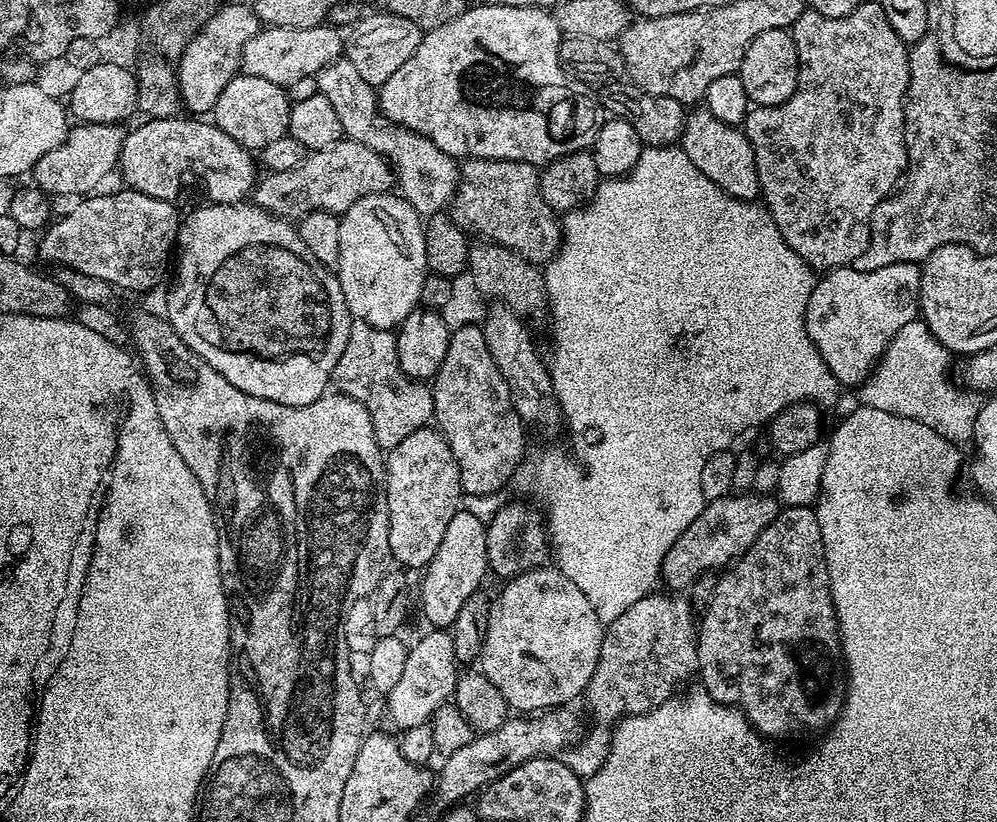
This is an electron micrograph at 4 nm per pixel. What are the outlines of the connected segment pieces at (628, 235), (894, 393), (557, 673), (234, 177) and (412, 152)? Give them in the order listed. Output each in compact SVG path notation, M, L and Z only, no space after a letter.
M678 146L641 147L640 157L634 162L634 166L625 176L601 179L596 186L596 192L592 195L592 199L579 208L573 208L571 212L563 217L562 243L557 248L556 255L543 265L542 273L544 288L548 291L550 316L552 312L552 340L556 343L552 348L552 362L550 360L552 391L557 404L560 406L563 419L566 421L566 428L568 424L569 430L572 431L572 452L576 455L563 456L560 452L544 452L540 456L540 469L536 472L536 492L540 495L545 510L548 511L548 516L546 515L546 532L550 540L568 540L568 532L564 532L564 516L560 516L560 512L564 512L564 504L624 504L624 516L628 516L628 508L632 508L632 512L636 512L636 508L640 508L640 516L648 516L648 512L652 512L652 516L656 516L656 520L664 520L664 544L668 544L668 540L672 540L672 536L678 539L682 534L682 530L686 530L686 526L690 526L690 522L694 522L694 518L698 518L698 514L704 509L706 501L702 494L702 466L706 466L708 457L712 455L714 450L720 450L728 446L728 443L735 436L743 434L744 428L752 428L755 424L765 425L786 406L796 404L800 400L809 401L817 406L832 404L836 400L838 385L834 374L826 366L825 360L818 353L813 340L806 334L806 322L804 321L806 318L806 306L810 302L812 287L815 286L817 281L814 270L806 262L802 262L802 258L798 258L798 254L794 254L794 250L790 250L790 246L786 246L786 238L782 238L782 234L778 230L774 218L768 213L767 207L756 202L739 200L723 192L717 184L710 182L710 178L706 178L706 174L702 174L702 170L698 170L698 166L694 166L694 162L690 162L690 158L686 158L686 154Z
M923 319L906 322L906 326L902 326L886 345L884 355L867 380L859 385L859 403L865 408L886 410L886 414L898 414L922 422L957 446L971 445L976 435L976 416L981 401L975 400L971 391L959 392L948 381L948 359L948 349L934 338Z
M556 566L531 568L511 577L491 605L488 629L480 651L478 667L498 686L509 709L520 714L539 714L545 710L571 705L575 696L583 697L598 666L606 624L594 612L582 590Z
M188 118L192 120L169 119L145 119L145 124L137 126L133 132L129 131L122 142L120 151L119 175L124 175L124 180L133 192L150 194L150 198L162 198L163 200L175 201L180 192L180 179L187 172L193 172L204 183L208 191L207 199L214 204L239 204L249 199L250 193L258 183L256 176L257 161L249 149L244 148L230 134L226 134L215 123L206 121L204 118Z
M347 58L335 60L316 73L315 77L317 93L326 97L330 106L334 106L338 122L342 122L344 136L362 142L362 146L374 150L388 161L395 187L399 195L408 201L408 205L424 218L443 213L456 195L457 161L438 150L438 146L434 146L434 142L430 142L425 136L409 132L407 128L385 120L378 103L377 89L365 82L362 74L358 74L354 62Z

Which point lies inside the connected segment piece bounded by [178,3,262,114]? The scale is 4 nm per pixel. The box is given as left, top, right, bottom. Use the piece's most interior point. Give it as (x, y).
(211, 60)

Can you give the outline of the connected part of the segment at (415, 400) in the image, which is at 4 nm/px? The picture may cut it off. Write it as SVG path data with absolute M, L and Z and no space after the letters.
M359 322L353 323L350 334L346 338L346 350L342 350L342 358L338 358L334 366L330 384L340 395L354 398L362 402L362 406L366 406L370 414L370 422L374 426L376 443L384 450L391 450L394 446L398 446L398 442L404 441L409 434L414 434L414 430L425 427L434 417L434 398L431 387L410 379L404 373L398 362L396 333L387 328L375 328Z

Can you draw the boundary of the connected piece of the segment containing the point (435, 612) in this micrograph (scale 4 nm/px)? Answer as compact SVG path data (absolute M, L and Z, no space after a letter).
M458 510L454 518L450 518L438 551L434 558L422 569L424 576L420 580L420 608L436 630L451 629L454 618L458 618L458 610L462 602L470 598L470 594L481 591L484 575L489 575L488 566L488 529L485 521L480 520L473 512Z

